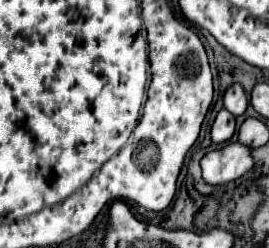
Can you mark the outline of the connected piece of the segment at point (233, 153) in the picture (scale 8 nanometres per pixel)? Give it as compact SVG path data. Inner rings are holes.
M230 143L226 147L206 153L200 161L202 177L210 185L222 185L240 179L252 169L250 149L240 143Z

